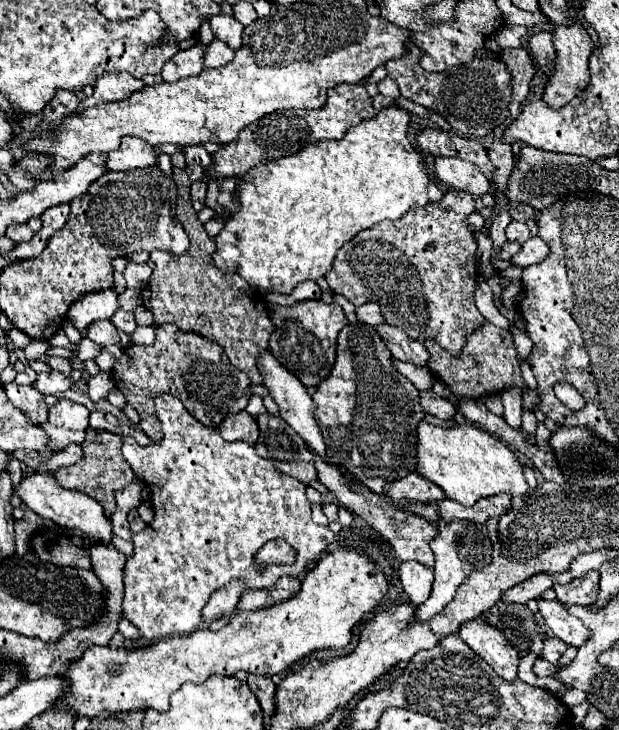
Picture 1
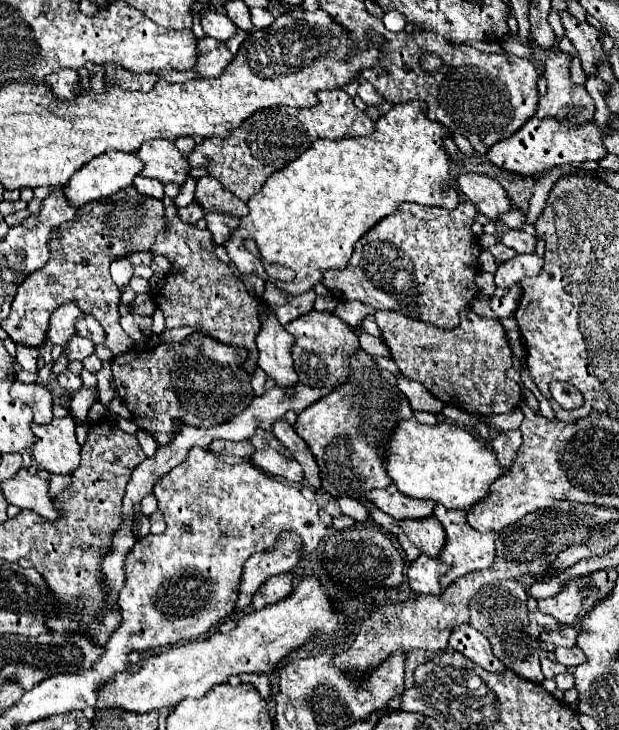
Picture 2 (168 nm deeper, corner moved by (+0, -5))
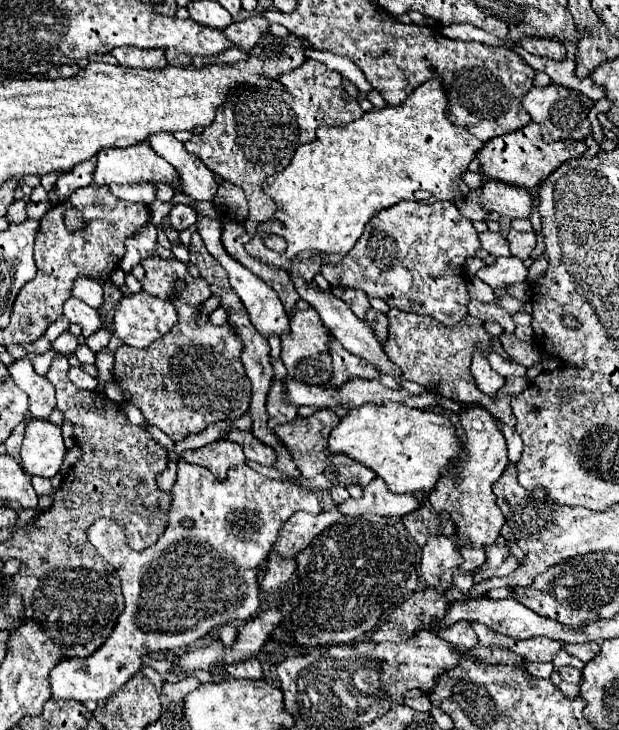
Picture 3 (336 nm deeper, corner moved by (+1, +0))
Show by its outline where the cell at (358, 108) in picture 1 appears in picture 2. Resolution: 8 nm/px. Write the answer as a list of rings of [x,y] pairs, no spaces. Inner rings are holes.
[[[336,87],[336,89],[320,91],[318,93],[318,105],[314,105],[314,107],[296,109],[296,107],[278,105],[278,107],[272,107],[272,109],[260,109],[252,117],[248,117],[238,129],[232,129],[232,133],[228,133],[228,137],[208,137],[208,139],[204,139],[200,145],[196,145],[192,149],[192,153],[188,155],[188,161],[190,161],[192,167],[204,165],[212,177],[216,177],[218,181],[224,181],[224,185],[228,185],[228,189],[238,199],[248,203],[248,199],[266,183],[266,179],[274,171],[286,167],[290,161],[300,157],[302,151],[306,147],[310,147],[310,143],[314,143],[316,139],[338,141],[338,139],[346,139],[346,137],[366,137],[372,131],[374,131],[374,121],[352,103],[350,95],[346,95],[340,87]]]

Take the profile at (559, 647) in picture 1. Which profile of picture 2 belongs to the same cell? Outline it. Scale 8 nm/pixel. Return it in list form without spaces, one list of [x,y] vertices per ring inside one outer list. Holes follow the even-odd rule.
[[[556,647],[556,659],[566,665],[568,669],[576,667],[576,665],[582,665],[586,661],[584,653],[580,647],[572,647],[572,649],[566,649],[566,647]]]

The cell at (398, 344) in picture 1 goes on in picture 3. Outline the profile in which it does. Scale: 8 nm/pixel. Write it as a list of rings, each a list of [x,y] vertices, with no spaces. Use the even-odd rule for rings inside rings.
[[[331,288],[331,292],[333,292],[337,298],[341,298],[343,302],[347,302],[349,308],[353,310],[353,314],[355,314],[357,318],[365,320],[367,310],[369,310],[369,298],[367,298],[365,292],[361,292],[361,290],[351,290],[351,288],[349,288],[349,290],[347,290],[347,288]]]

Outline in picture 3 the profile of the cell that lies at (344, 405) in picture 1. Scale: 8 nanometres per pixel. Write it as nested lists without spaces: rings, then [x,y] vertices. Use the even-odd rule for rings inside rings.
[[[327,408],[327,410],[317,410],[309,418],[295,418],[291,422],[275,428],[279,440],[289,448],[301,476],[311,480],[313,486],[319,490],[331,490],[333,486],[345,486],[347,488],[349,484],[365,486],[369,480],[373,480],[377,476],[371,468],[353,460],[347,454],[329,454],[327,452],[327,438],[339,422],[341,422],[341,418],[333,410]]]

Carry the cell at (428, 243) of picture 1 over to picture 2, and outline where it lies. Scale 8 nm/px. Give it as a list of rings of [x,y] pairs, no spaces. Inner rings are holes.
[[[404,203],[392,217],[384,217],[384,221],[378,221],[372,231],[364,233],[364,237],[356,241],[346,269],[330,269],[324,273],[324,285],[334,297],[354,299],[364,305],[372,305],[374,309],[400,311],[412,319],[424,319],[432,325],[454,329],[458,325],[458,313],[466,309],[478,293],[474,277],[482,249],[470,229],[476,213],[478,211],[472,203],[460,203],[456,209]]]

